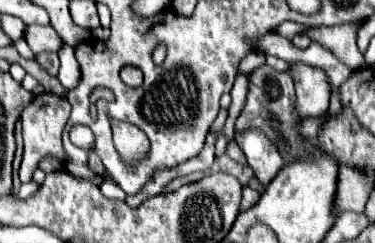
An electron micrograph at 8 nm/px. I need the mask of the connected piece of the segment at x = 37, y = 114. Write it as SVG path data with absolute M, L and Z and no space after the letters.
M40 93L34 97L34 101L22 111L22 135L24 135L24 159L20 167L20 181L28 183L32 181L34 171L38 169L38 163L52 155L66 163L66 151L62 147L62 129L70 117L70 103L64 97L52 95L52 93Z

